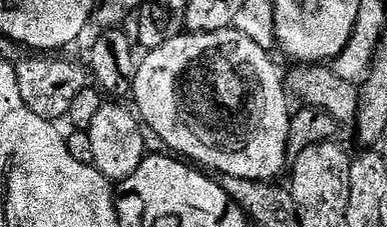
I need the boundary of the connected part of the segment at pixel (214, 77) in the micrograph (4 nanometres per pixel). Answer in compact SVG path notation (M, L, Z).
M229 27L227 29L219 29L213 33L197 33L195 31L181 32L179 37L162 43L162 47L147 50L143 56L144 61L142 57L142 60L136 67L130 97L131 100L136 100L136 107L134 106L134 109L138 114L139 120L143 122L147 128L153 129L158 135L158 139L166 142L169 150L171 150L173 154L179 155L181 158L187 159L189 162L195 163L197 166L203 167L205 170L211 171L216 175L237 177L238 179L254 179L255 181L272 181L273 179L279 178L276 176L279 175L283 167L285 170L286 162L290 157L288 132L290 131L292 113L290 112L290 108L288 109L290 97L286 92L286 85L282 80L282 73L276 70L275 63L268 58L268 56L270 56L269 50L258 47L258 44L254 43L253 39L240 33L235 27Z

